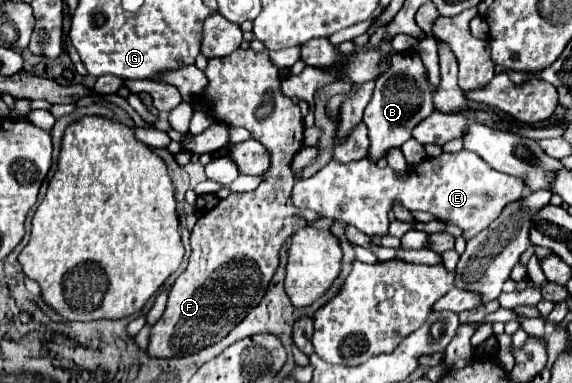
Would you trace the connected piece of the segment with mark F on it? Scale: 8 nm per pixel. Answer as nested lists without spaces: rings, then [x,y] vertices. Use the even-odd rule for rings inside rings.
[[[235,50],[225,58],[211,58],[205,70],[209,78],[209,86],[201,94],[205,102],[211,104],[211,116],[219,122],[231,126],[243,126],[251,132],[251,138],[261,142],[269,152],[271,164],[269,170],[263,174],[263,182],[253,190],[241,196],[229,194],[221,200],[215,208],[199,216],[197,224],[191,230],[191,258],[187,270],[175,280],[175,286],[169,292],[167,308],[159,322],[151,328],[147,354],[151,358],[175,358],[175,356],[189,356],[195,354],[221,338],[225,338],[247,314],[253,310],[267,292],[267,286],[279,266],[279,250],[285,240],[293,234],[293,216],[297,208],[291,202],[291,190],[295,178],[291,176],[291,160],[303,146],[303,116],[299,106],[281,94],[279,70],[269,60],[269,50],[255,54],[253,50]]]

